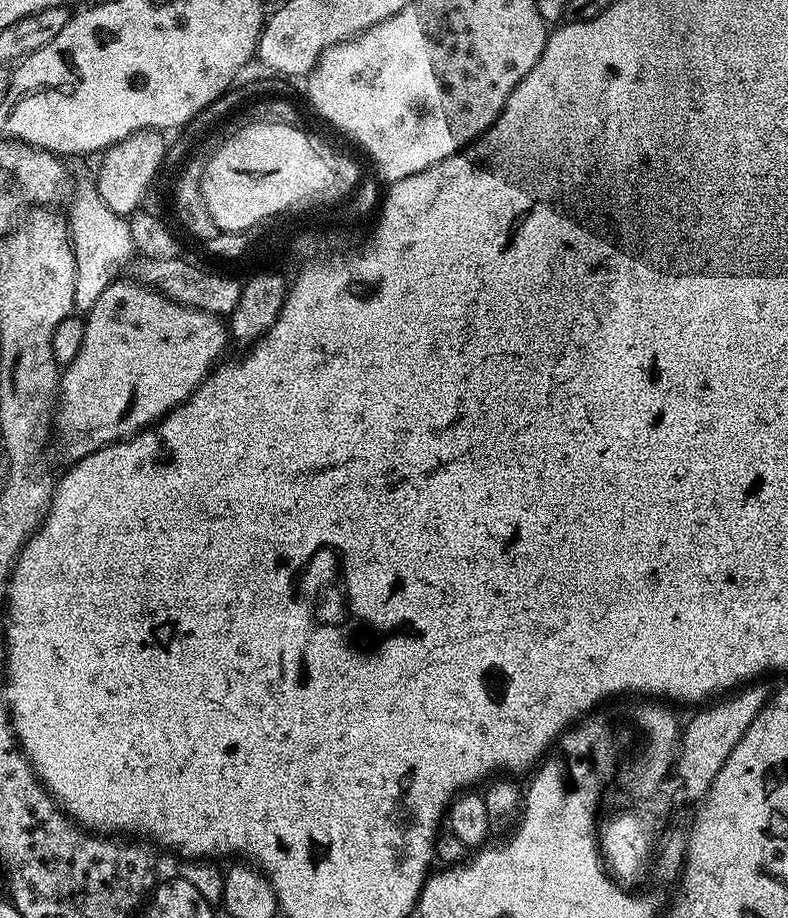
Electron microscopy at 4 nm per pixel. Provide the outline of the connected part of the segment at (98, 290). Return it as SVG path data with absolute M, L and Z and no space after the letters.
M94 186L77 187L67 201L66 219L68 233L72 239L74 250L74 302L81 313L88 313L102 298L102 290L110 286L117 277L116 271L136 252L134 240L131 238L127 219L120 216L106 202L102 202L102 194Z

